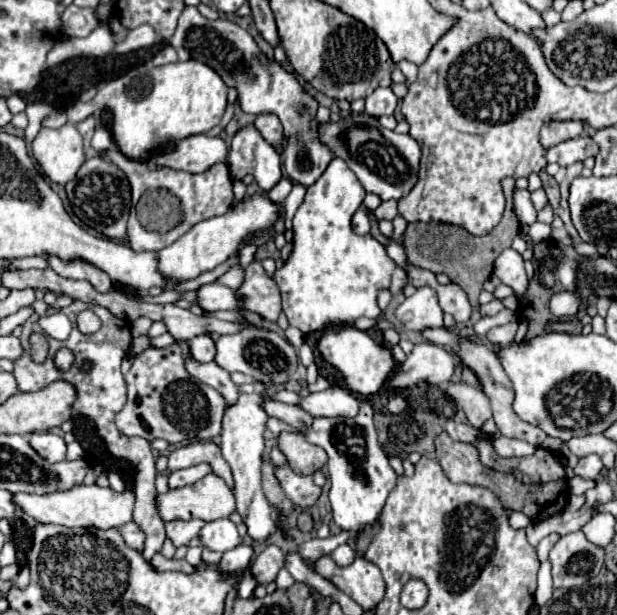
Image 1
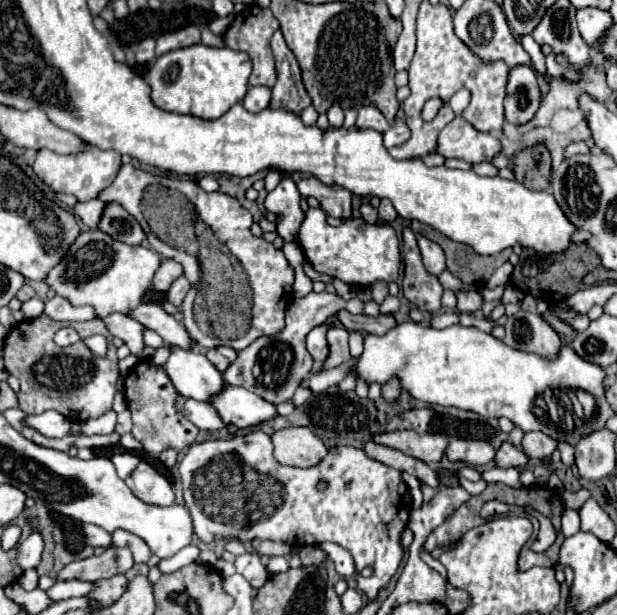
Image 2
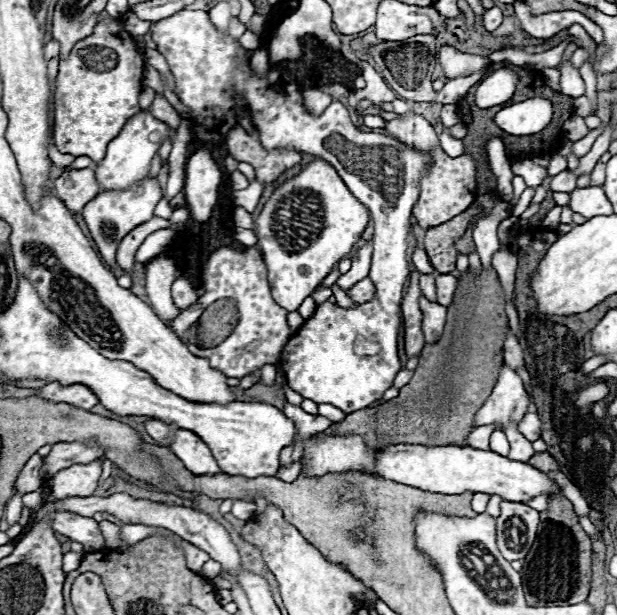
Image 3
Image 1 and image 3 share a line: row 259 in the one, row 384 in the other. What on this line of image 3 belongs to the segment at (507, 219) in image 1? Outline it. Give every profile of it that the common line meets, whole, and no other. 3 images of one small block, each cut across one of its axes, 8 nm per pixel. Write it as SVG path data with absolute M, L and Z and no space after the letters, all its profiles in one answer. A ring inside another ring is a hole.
M466 270L458 276L458 288L448 306L444 332L438 342L424 346L410 384L400 388L394 400L352 412L326 432L360 434L370 450L380 450L390 442L424 446L464 444L464 438L472 430L474 414L490 396L504 366L502 350L508 332L504 306L504 290L494 270L480 270L480 274Z

